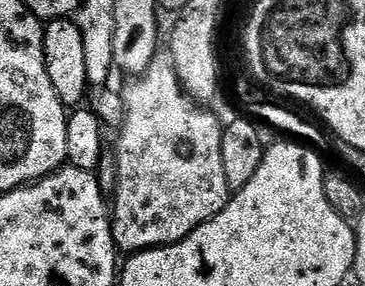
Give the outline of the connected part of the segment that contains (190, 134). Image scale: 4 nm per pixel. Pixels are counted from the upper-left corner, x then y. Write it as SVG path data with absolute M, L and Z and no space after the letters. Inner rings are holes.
M158 55L150 66L140 75L133 79L127 80L126 86L121 86L120 92L123 99L123 108L125 113L121 121L121 126L117 130L118 142L114 145L114 154L112 160L114 162L114 188L112 190L112 220L110 230L114 236L114 248L123 254L142 253L145 249L159 249L165 245L175 245L180 243L188 235L192 235L192 231L196 231L196 227L200 227L208 219L212 219L219 211L226 206L226 202L230 200L232 191L228 187L228 179L224 179L224 163L221 162L220 156L220 139L222 138L223 122L218 122L218 117L214 113L209 113L209 108L203 107L193 97L189 97L182 90L182 84L178 82L178 76L174 70L174 64L171 63L169 56Z

